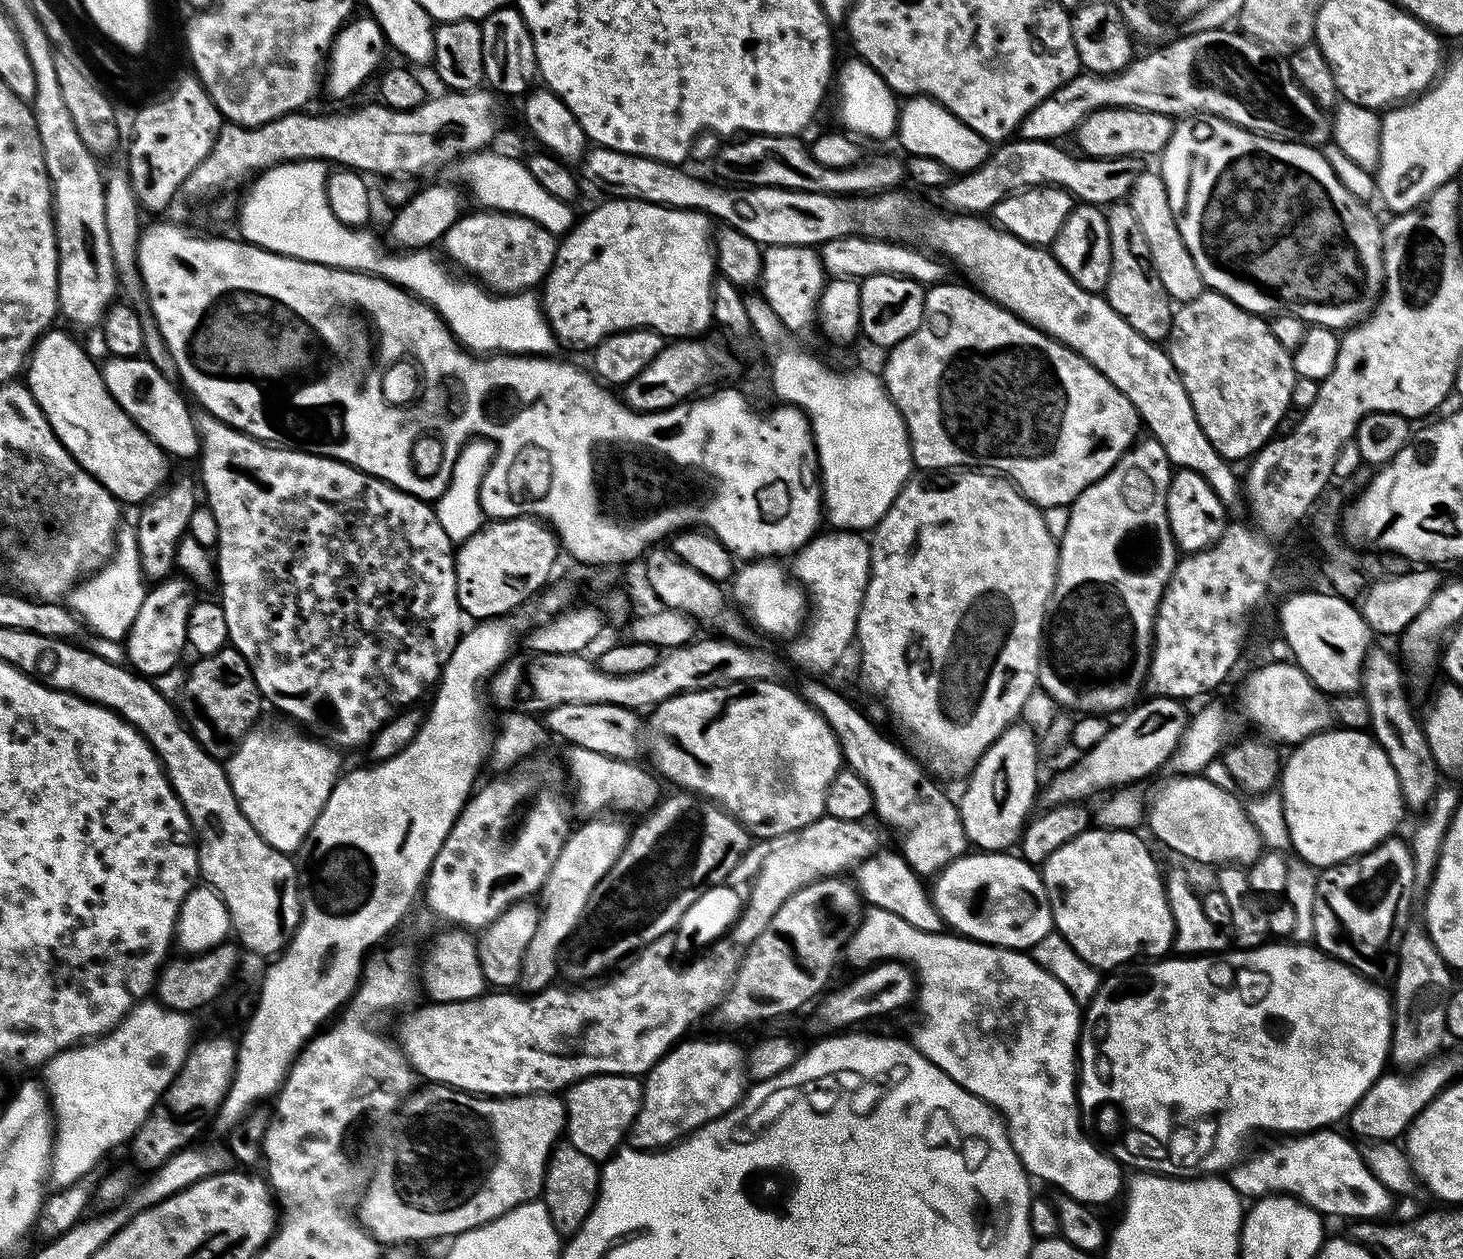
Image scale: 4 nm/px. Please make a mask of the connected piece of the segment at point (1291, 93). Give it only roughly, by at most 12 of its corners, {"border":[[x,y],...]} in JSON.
{"border":[[1227,27],[1112,76],[1077,74],[1021,122],[1059,141],[1092,112],[1217,116],[1324,146],[1334,120],[1292,65]]}

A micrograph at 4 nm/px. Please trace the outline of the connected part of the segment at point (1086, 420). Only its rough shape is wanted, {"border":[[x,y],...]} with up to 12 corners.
{"border":[[964,284],[925,291],[884,388],[920,470],[1071,505],[1130,398]]}

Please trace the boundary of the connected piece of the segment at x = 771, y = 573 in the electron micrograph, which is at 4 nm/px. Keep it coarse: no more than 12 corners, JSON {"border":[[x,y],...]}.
{"border":[[772,560],[745,563],[732,580],[751,623],[793,635],[807,593]]}

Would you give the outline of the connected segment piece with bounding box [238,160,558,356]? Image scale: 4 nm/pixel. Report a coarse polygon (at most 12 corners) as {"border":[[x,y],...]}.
{"border":[[322,160],[251,181],[240,232],[267,252],[370,272],[473,354],[552,354],[531,291],[493,294],[432,250],[384,252],[326,198]]}

